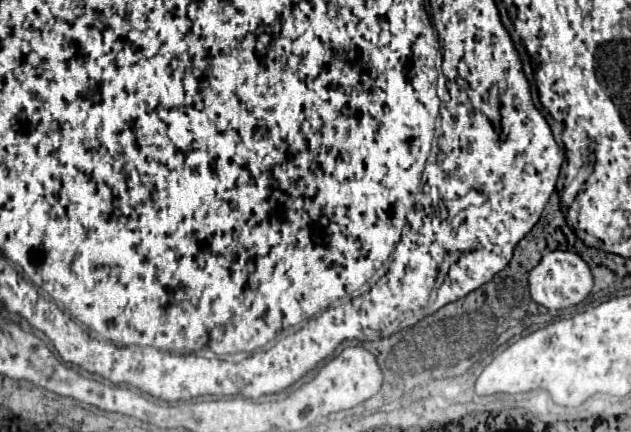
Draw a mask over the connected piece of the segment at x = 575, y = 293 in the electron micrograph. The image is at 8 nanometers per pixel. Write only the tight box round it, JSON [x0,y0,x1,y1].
[528,250,593,310]

